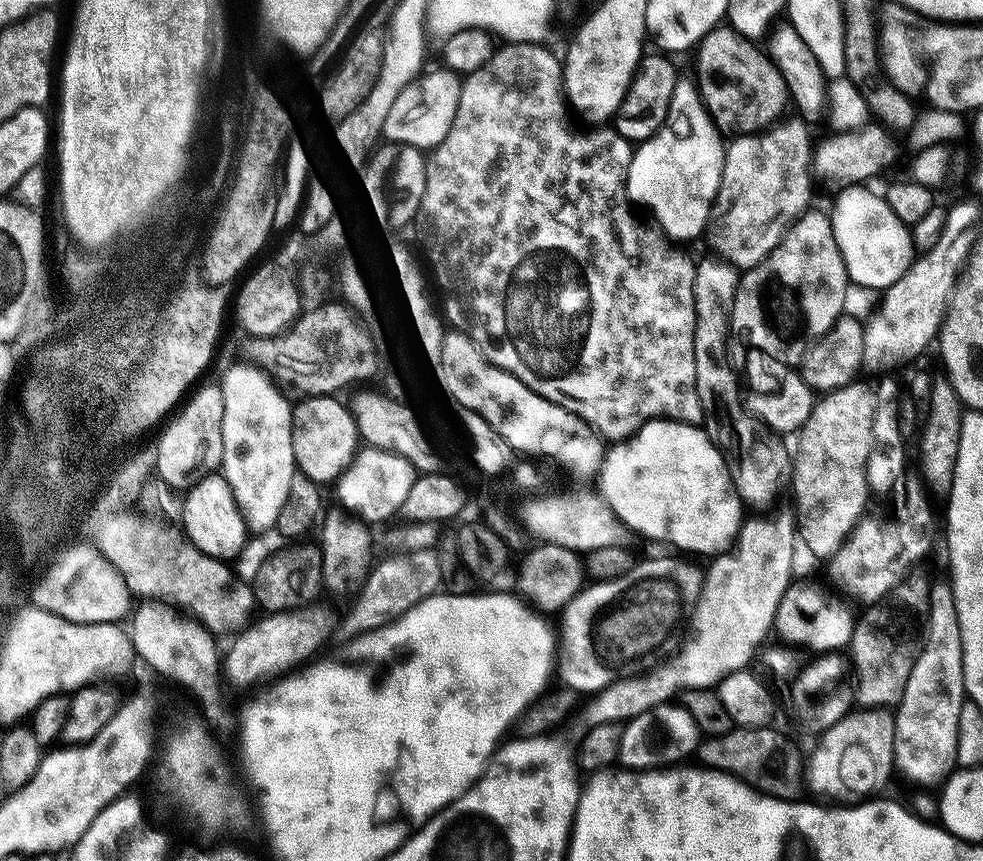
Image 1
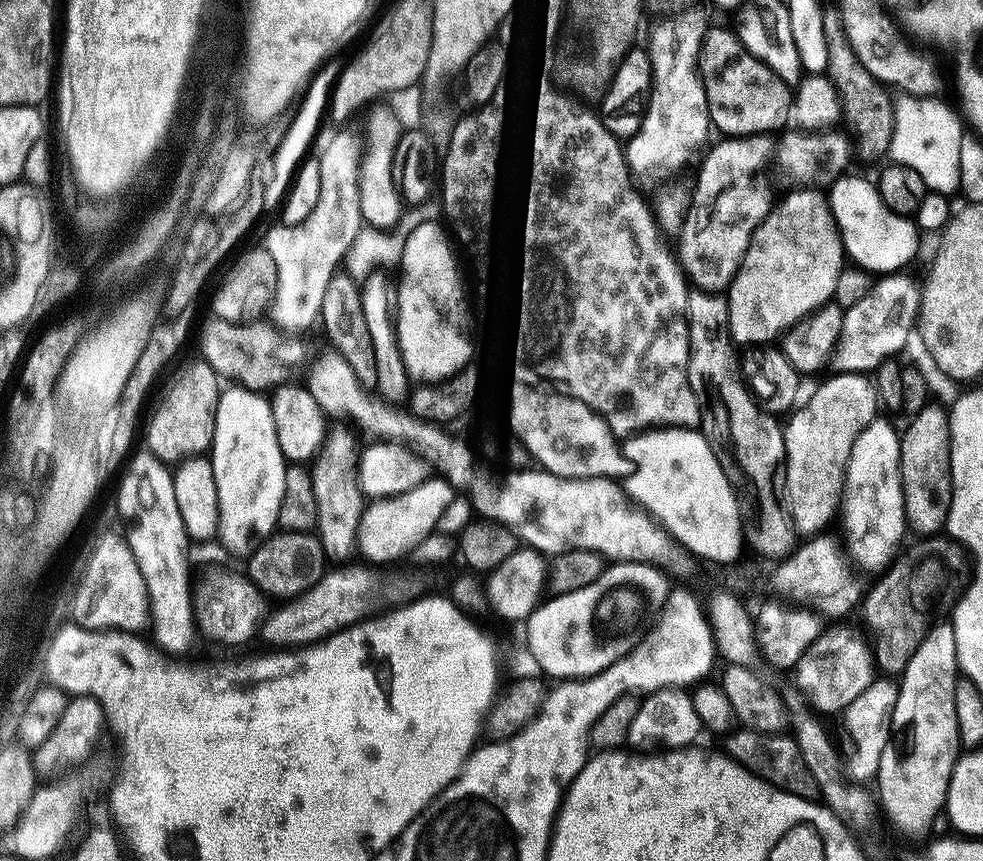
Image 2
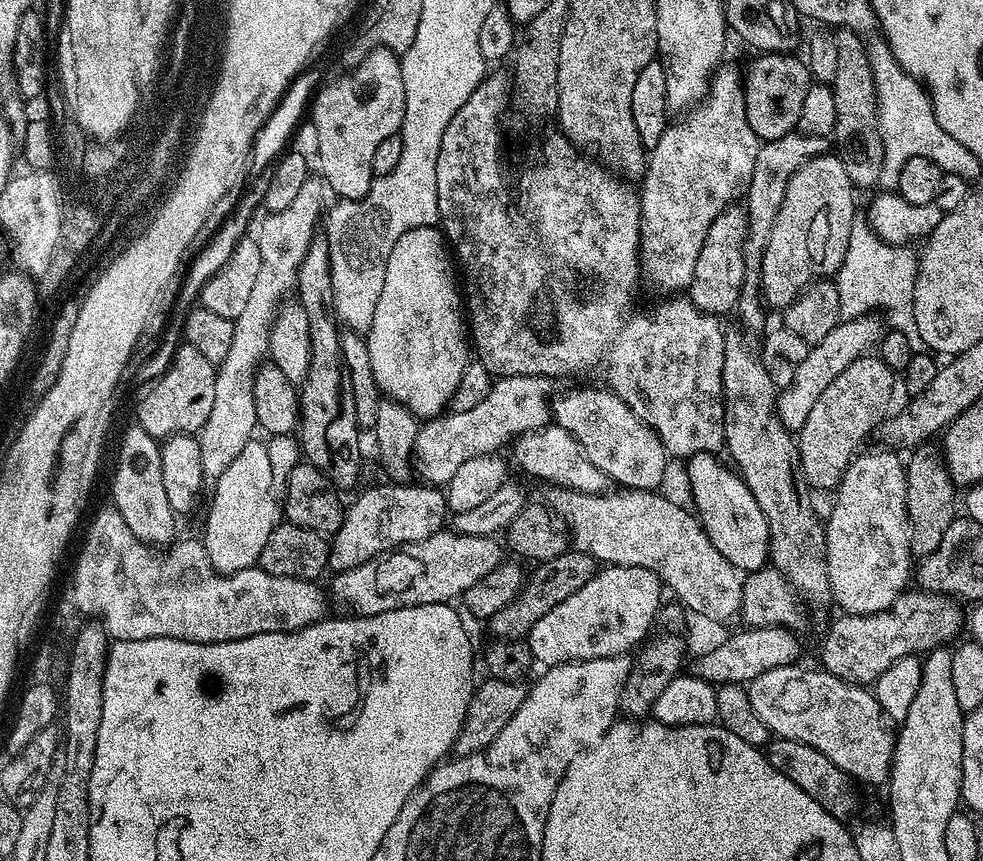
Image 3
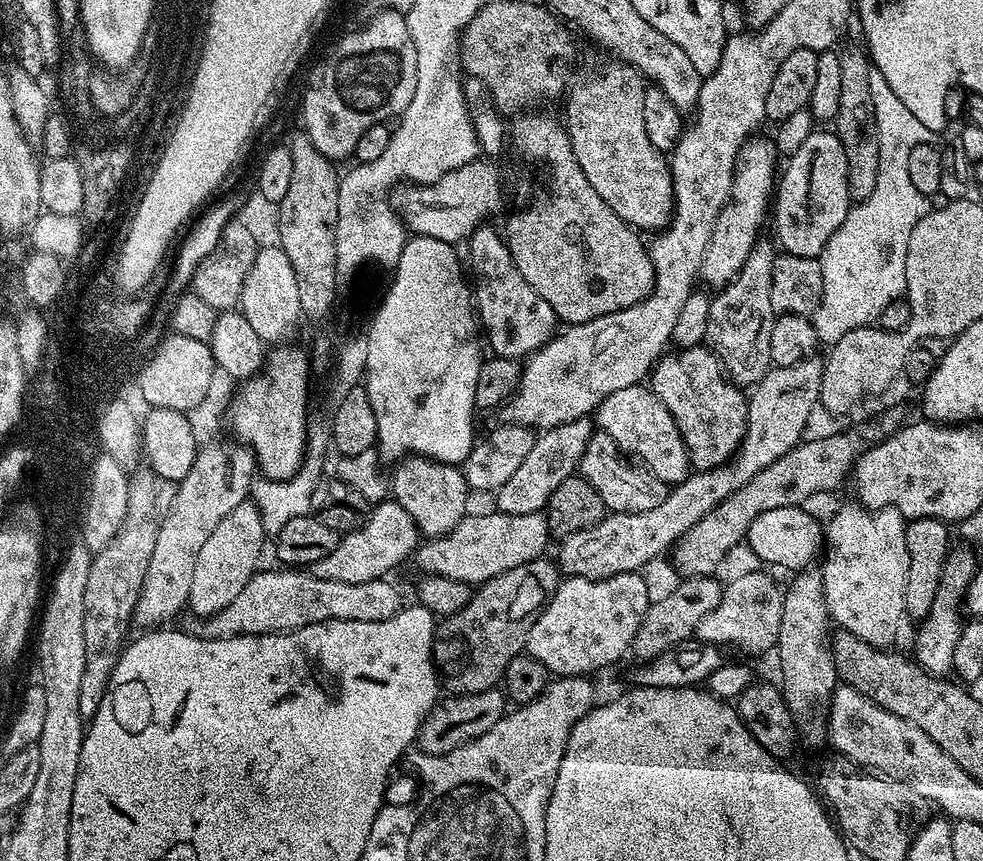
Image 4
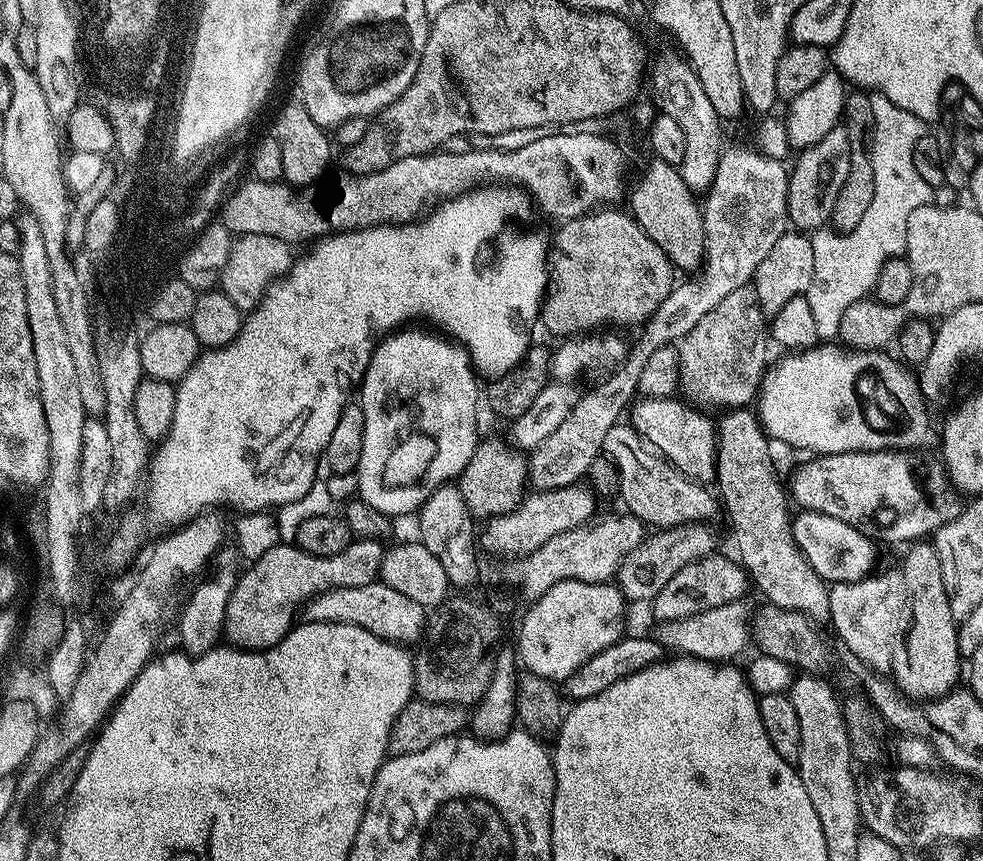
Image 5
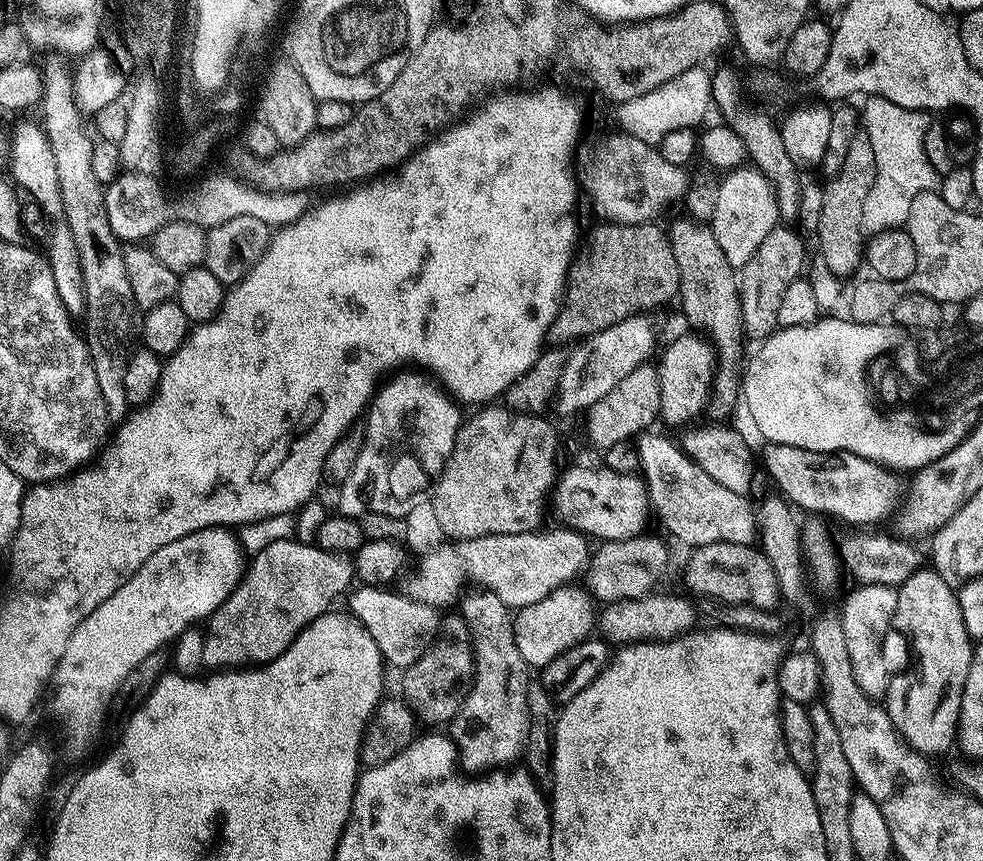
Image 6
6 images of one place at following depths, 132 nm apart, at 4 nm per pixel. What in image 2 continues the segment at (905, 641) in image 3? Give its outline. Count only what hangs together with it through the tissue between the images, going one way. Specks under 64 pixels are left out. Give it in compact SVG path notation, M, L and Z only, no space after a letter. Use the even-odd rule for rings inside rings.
M825 627L823 631L821 631L820 636L817 638L817 640L812 643L811 646L808 647L806 650L806 654L799 660L799 662L796 664L796 667L794 669L794 675L796 675L796 680L799 684L799 686L810 692L814 699L816 699L816 706L815 708L819 713L824 714L827 708L833 708L833 710L836 712L836 714L843 713L844 709L840 706L840 704L843 704L845 708L848 708L850 706L850 702L854 702L854 698L858 698L858 694L862 694L862 690L866 690L866 686L870 686L874 679L874 673L871 672L871 668L874 668L873 661L868 661L868 644L866 641L864 641L864 636L860 632L855 632L852 628L828 628Z

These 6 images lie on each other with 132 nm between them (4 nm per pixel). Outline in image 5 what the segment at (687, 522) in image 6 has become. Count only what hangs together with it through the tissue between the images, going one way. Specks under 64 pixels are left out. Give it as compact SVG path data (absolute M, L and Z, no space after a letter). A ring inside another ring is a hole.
M618 423L607 432L603 455L607 456L618 470L619 499L624 499L624 504L628 507L625 509L639 518L645 526L659 530L673 528L679 524L708 522L716 512L716 504L718 508L717 497L713 493L712 497L705 485L681 474L633 430L631 423Z

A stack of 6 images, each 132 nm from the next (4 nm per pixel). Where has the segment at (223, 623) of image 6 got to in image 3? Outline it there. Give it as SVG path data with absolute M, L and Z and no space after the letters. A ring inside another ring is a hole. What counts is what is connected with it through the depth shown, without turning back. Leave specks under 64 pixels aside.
M413 482L385 483L366 489L347 509L344 524L331 537L328 549L328 568L333 573L356 568L403 544L430 538L445 527L446 496L439 487L418 488Z

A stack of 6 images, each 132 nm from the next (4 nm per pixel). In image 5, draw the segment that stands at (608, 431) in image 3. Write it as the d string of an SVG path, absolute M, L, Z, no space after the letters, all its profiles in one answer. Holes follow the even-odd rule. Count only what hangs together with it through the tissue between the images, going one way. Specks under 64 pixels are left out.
M645 396L637 399L631 405L630 423L633 430L644 440L647 440L664 459L668 460L681 474L687 476L690 480L695 480L698 484L705 486L711 485L716 478L716 446L714 443L714 428L713 425L708 425L706 417L702 416L695 407L687 408L683 404L683 399L676 400L672 396L654 397Z

